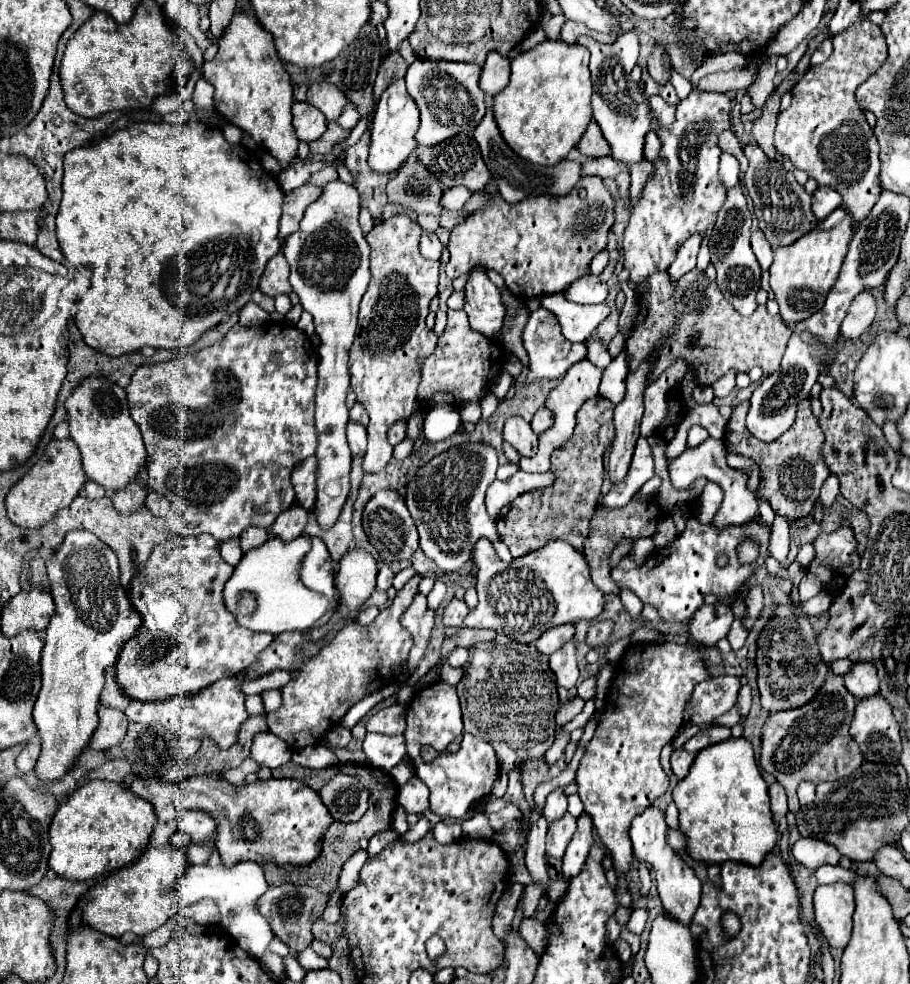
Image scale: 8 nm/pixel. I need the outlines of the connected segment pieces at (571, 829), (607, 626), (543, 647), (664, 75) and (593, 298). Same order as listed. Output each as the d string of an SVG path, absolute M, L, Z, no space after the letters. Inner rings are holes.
M566 814L562 820L558 820L558 824L550 824L548 826L548 836L546 836L546 852L548 856L560 860L566 852L568 842L572 840L576 832L576 818Z
M610 620L592 624L590 630L588 630L588 636L586 636L586 644L590 648L598 648L598 646L606 644L608 638L610 638L610 634L612 634L612 628L614 628L614 622L610 622Z
M564 624L564 626L558 626L558 628L552 628L550 632L544 632L540 636L540 640L536 642L536 650L542 654L542 656L552 656L558 648L562 648L564 642L568 642L572 636L574 636L574 624Z
M656 44L652 56L648 58L648 74L658 84L666 84L668 82L668 72L666 72L668 68L662 64L662 52L664 52L664 48L660 44Z
M582 276L564 292L566 300L578 304L600 304L608 296L606 284L598 280L598 276Z

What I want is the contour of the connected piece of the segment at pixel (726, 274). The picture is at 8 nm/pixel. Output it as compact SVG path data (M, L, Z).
M736 184L734 188L728 190L726 202L718 212L718 220L714 224L712 238L710 238L710 254L712 254L712 264L718 270L716 282L724 294L724 298L742 316L750 316L756 310L756 306L758 306L756 292L760 290L760 276L762 276L758 260L750 248L750 222L752 222L752 214L746 206L746 196L744 196L740 184Z

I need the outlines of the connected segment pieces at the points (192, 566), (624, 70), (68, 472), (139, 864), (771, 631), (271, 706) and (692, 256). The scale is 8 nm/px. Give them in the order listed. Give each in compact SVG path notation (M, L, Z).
M208 534L188 538L174 536L154 546L148 562L132 578L130 604L140 614L142 624L134 638L124 644L116 662L116 680L130 698L156 702L174 696L190 696L220 678L240 674L272 644L274 636L238 628L238 624L234 624L234 616L222 608L222 584L226 582L226 576L230 576L230 564L220 558L218 546L220 544L214 536Z
M626 32L626 36L620 36L614 44L602 44L596 42L592 36L580 36L578 44L586 46L592 54L590 72L594 84L594 120L598 122L604 138L612 148L612 160L628 168L644 162L644 140L650 132L650 108L642 98L638 84L630 78L630 72L638 60L638 36L634 32Z
M52 440L42 458L10 488L6 496L6 510L8 518L24 528L40 528L46 524L60 508L68 506L80 492L86 482L86 474L80 464L80 450L74 440Z
M172 844L148 848L136 862L112 872L102 884L94 886L84 906L82 922L112 938L120 938L126 932L146 936L180 910L174 906L174 888L178 888L178 876L182 876L182 872L186 872L186 852L176 850Z
M776 604L776 616L764 628L758 638L758 688L762 708L768 712L790 710L806 704L814 698L814 692L826 680L828 668L818 660L818 646L814 644L814 632L808 620L796 620L796 614L788 604Z
M268 690L268 692L262 692L260 696L262 696L262 702L264 702L264 712L276 710L282 704L280 690Z
M694 234L694 236L690 236L690 238L678 248L678 256L676 256L676 260L670 264L670 268L668 268L668 272L670 272L670 276L672 276L674 282L676 282L680 276L684 276L686 272L690 272L692 268L696 268L696 256L698 256L700 244L702 244L702 236L700 236L700 234Z

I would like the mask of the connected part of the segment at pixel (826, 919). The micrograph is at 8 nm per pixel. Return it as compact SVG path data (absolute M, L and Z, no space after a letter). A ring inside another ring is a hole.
M846 882L818 886L814 892L814 914L830 948L846 948L854 914L852 886Z

